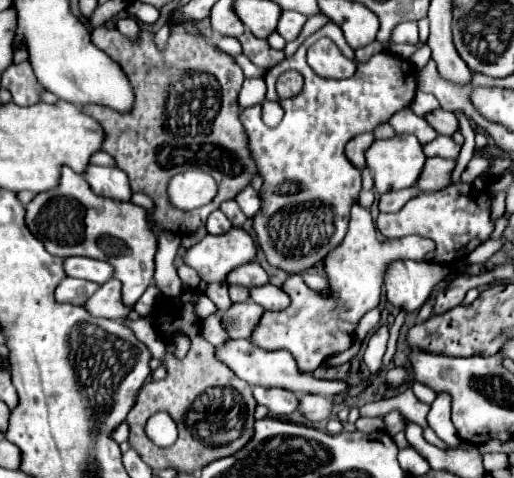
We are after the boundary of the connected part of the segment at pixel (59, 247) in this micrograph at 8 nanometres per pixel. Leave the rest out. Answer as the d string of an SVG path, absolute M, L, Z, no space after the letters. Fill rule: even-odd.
M62 167L58 187L38 193L26 205L26 227L44 243L54 257L90 257L106 261L114 269L114 279L122 283L122 303L134 307L140 295L148 289L154 275L156 235L148 229L146 209L130 201L114 201L96 195L82 175Z

